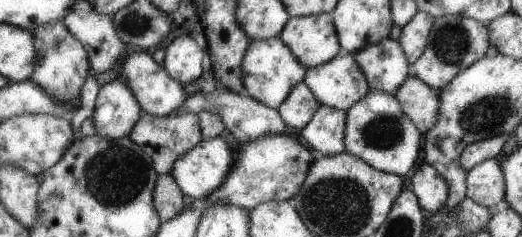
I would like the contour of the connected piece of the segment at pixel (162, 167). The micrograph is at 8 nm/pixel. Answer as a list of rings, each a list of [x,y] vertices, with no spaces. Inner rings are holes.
[[[141,112],[139,120],[134,122],[128,137],[151,159],[151,164],[158,175],[167,174],[173,161],[183,153],[186,153],[196,142],[202,138],[200,135],[200,124],[196,114],[182,114],[176,117],[153,116]]]

